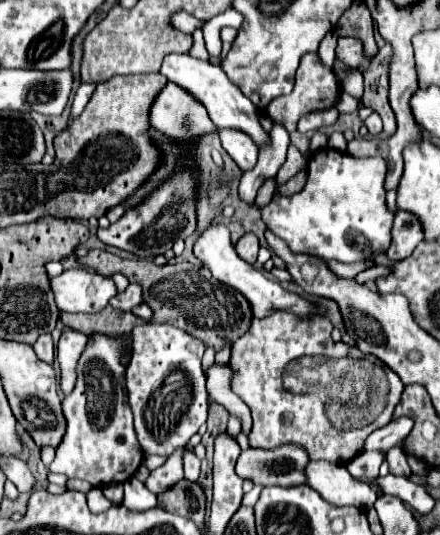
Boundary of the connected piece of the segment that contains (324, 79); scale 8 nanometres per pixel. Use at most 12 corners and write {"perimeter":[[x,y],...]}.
{"perimeter":[[317,54],[301,58],[293,92],[265,112],[295,132],[301,116],[335,106],[339,84]]}

